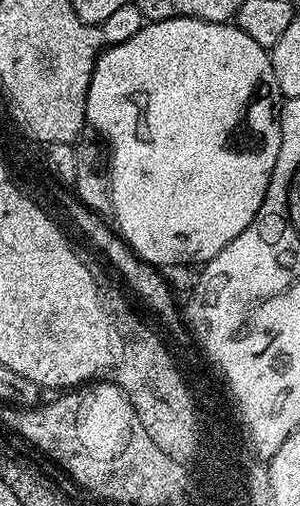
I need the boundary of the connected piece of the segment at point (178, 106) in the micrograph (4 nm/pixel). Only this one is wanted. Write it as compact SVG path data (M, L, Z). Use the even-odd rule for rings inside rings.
M157 19L145 22L142 30L134 33L134 37L121 43L111 44L101 51L99 59L96 60L96 68L86 97L84 118L87 126L101 131L112 146L110 178L112 211L114 216L116 215L117 223L115 226L124 242L147 263L161 269L179 263L193 265L209 263L219 251L226 249L226 245L230 245L230 241L234 241L234 237L238 237L238 233L242 233L242 229L246 229L246 225L250 225L250 221L254 221L266 197L266 189L274 165L278 161L280 117L272 56L262 45L258 45L258 41L254 41L254 37L242 33L240 27L231 22L211 23L201 19Z

